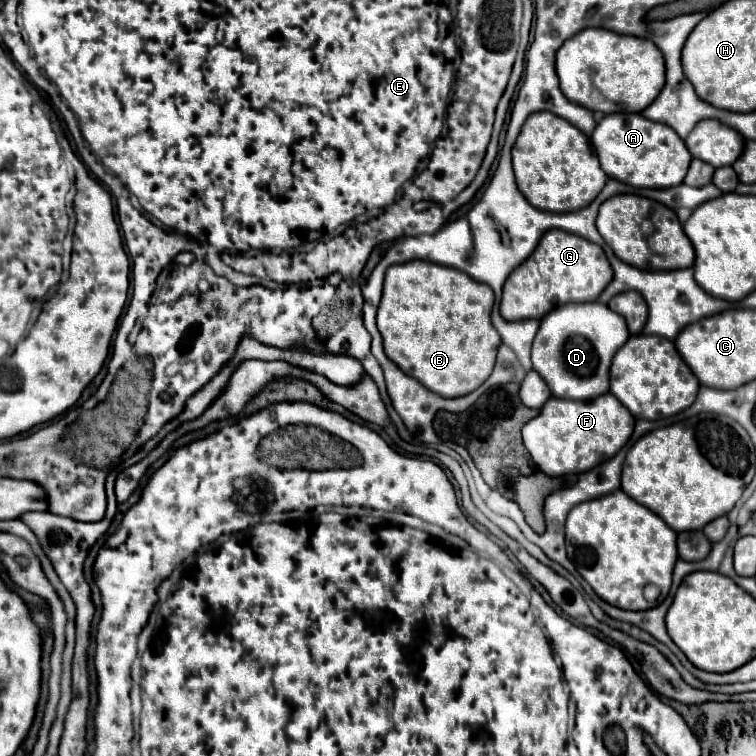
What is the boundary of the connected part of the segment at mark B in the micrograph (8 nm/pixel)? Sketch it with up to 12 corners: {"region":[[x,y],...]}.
{"region":[[428,261],[386,271],[384,353],[442,397],[478,389],[494,291]]}

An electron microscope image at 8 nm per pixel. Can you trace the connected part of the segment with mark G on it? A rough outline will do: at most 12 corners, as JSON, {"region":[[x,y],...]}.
{"region":[[550,229],[512,271],[500,313],[542,319],[612,281],[600,245]]}

